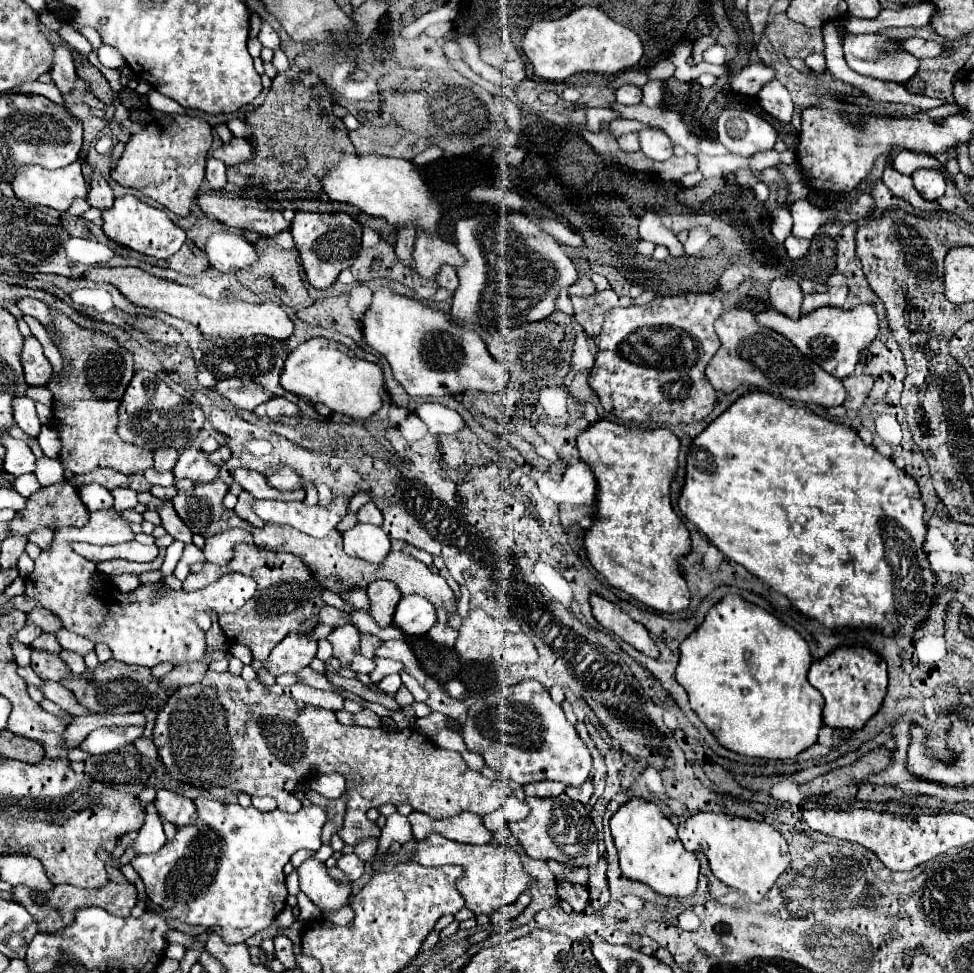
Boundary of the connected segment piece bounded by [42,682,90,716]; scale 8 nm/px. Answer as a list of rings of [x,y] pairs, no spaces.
[[[46,682],[46,686],[42,688],[42,694],[44,694],[48,700],[56,702],[60,708],[68,710],[72,716],[90,714],[86,708],[80,708],[80,706],[76,704],[74,694],[72,694],[68,688],[64,688],[62,684],[58,684],[58,682]]]

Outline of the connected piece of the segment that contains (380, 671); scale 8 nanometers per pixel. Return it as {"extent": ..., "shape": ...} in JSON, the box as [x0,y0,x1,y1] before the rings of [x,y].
{"extent":[370,656,402,684],"shape":[[[378,656],[374,658],[374,662],[376,662],[376,668],[374,668],[374,672],[370,674],[370,678],[372,678],[374,684],[378,684],[380,678],[384,678],[384,676],[388,676],[388,674],[402,672],[402,664],[400,664],[400,662],[394,662],[394,660],[388,660],[388,658],[378,658]]]}

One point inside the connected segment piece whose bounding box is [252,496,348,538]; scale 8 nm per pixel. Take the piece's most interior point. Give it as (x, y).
(317, 522)

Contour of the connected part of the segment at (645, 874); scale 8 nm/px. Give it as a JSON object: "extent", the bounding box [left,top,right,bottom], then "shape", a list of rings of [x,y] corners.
{"extent":[610,798,700,898],"shape":[[[632,798],[632,802],[626,802],[610,818],[610,830],[614,846],[618,850],[620,870],[628,880],[642,882],[656,894],[668,898],[688,898],[696,892],[700,870],[698,858],[694,852],[688,852],[682,846],[674,824],[662,814],[656,804]]]}

